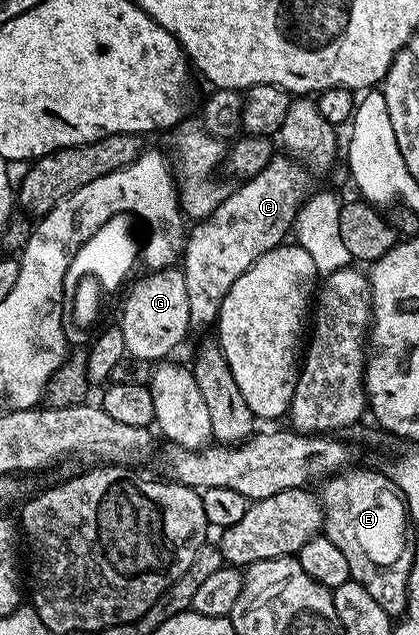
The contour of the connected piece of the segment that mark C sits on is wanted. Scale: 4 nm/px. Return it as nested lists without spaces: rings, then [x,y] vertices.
[[[284,154],[273,155],[266,170],[245,179],[240,192],[232,190],[211,216],[191,225],[182,253],[186,298],[190,301],[190,325],[215,325],[222,298],[226,298],[230,286],[234,286],[262,254],[285,243],[287,236],[284,235],[287,232],[289,235],[295,225],[296,214],[309,191],[308,179],[309,173],[295,159]]]

